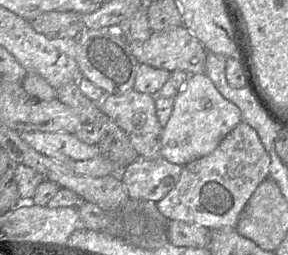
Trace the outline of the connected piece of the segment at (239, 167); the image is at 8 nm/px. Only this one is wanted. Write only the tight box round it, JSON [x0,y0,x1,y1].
[156,122,270,230]

